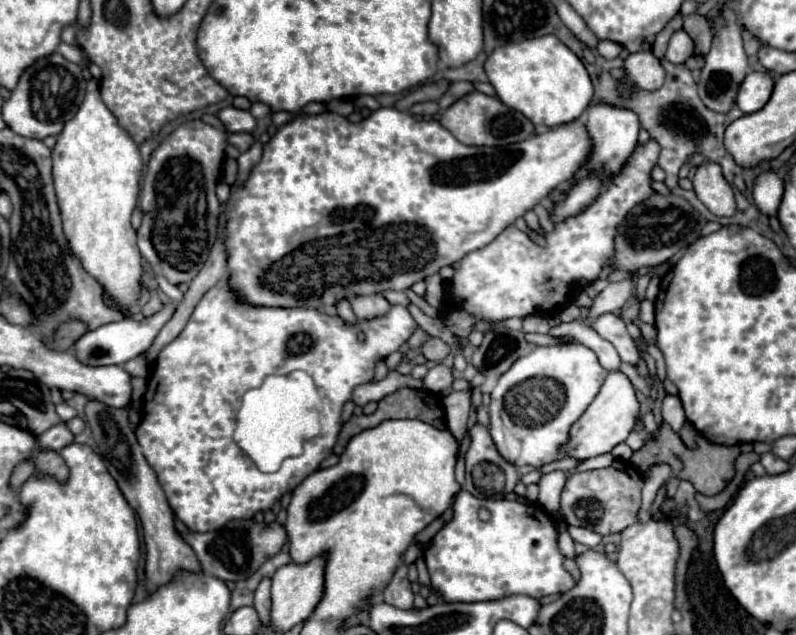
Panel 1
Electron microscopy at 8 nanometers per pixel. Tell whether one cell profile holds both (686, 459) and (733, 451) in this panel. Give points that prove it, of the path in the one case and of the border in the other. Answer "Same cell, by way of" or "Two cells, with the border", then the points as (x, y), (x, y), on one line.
Same cell, by way of (710, 454)

